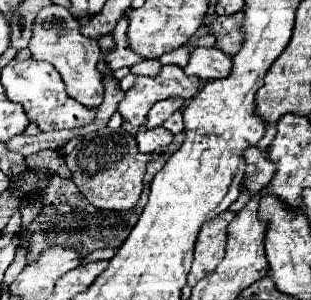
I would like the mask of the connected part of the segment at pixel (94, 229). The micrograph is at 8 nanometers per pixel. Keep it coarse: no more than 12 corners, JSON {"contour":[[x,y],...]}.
{"contour":[[50,175],[38,219],[18,233],[28,263],[56,245],[118,249],[146,205],[88,205],[74,181]]}

